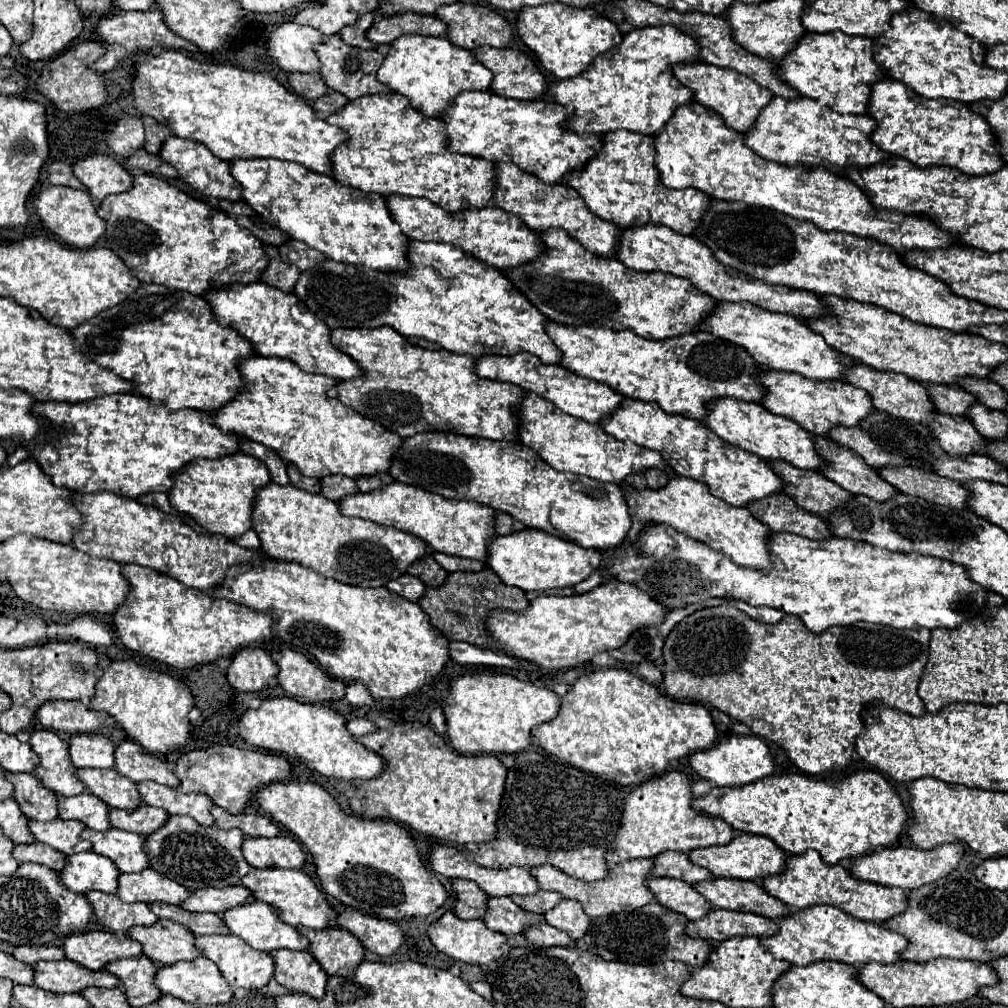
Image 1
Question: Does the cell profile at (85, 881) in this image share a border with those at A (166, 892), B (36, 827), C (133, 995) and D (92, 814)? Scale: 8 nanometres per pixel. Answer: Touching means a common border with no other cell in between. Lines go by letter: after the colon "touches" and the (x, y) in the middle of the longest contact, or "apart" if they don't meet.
A: touches (117, 883)
B: touches (78, 852)
C: apart
D: apart

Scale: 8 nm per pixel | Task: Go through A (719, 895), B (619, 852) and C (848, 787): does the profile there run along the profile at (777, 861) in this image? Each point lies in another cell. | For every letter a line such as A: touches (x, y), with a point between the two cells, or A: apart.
A: touches (743, 879)
B: touches (712, 845)
C: touches (766, 837)

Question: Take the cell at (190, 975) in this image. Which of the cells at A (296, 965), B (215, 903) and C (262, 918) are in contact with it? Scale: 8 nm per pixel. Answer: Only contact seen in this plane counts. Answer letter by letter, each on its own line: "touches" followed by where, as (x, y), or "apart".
A: apart
B: apart
C: apart

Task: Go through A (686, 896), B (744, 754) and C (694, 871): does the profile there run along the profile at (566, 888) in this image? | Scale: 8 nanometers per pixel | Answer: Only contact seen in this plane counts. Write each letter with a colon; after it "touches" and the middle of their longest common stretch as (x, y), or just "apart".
A: touches (647, 887)
B: apart
C: touches (652, 866)

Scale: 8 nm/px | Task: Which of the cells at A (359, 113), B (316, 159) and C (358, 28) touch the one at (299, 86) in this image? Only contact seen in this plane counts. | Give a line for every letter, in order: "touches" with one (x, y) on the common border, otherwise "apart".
A: apart
B: touches (299, 95)
C: apart

